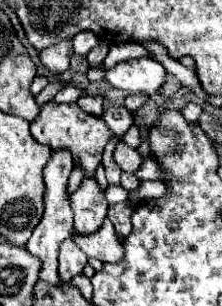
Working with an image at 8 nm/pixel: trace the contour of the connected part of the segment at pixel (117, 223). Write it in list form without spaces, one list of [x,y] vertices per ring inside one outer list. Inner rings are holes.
[[[121,202],[121,204],[111,204],[109,206],[109,220],[113,222],[117,234],[121,238],[129,236],[129,232],[133,230],[133,224],[131,224],[131,214],[135,212],[135,206],[131,202]]]

